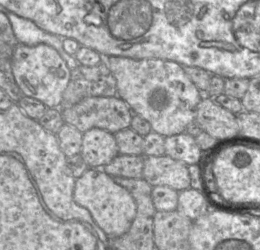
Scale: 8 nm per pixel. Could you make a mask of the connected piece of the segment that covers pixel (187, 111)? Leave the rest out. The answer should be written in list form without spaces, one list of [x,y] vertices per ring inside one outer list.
[[[124,56],[104,57],[117,82],[117,96],[123,99],[134,114],[145,118],[154,132],[162,136],[172,136],[185,132],[186,127],[196,121],[198,105],[203,94],[185,73],[182,65],[157,58],[134,59]]]

